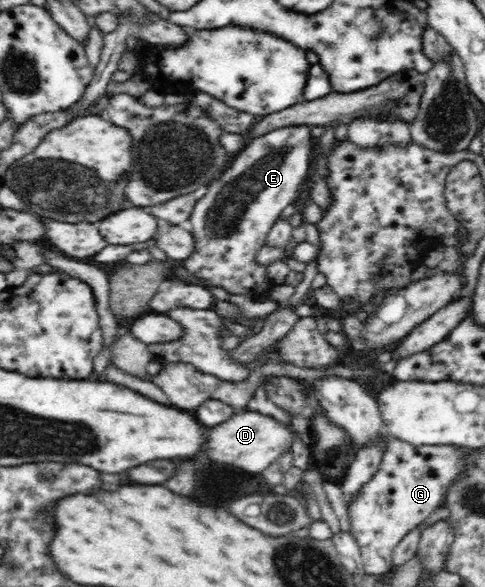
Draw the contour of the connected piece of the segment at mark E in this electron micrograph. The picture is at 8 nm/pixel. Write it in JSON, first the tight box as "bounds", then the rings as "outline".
{"bounds":[182,125,315,300],"outline":[[[308,125],[274,129],[247,143],[233,158],[230,167],[221,173],[221,177],[208,183],[206,196],[194,205],[186,224],[194,236],[194,253],[182,259],[183,267],[195,277],[212,281],[213,285],[223,287],[232,295],[248,295],[254,300],[269,295],[274,286],[266,278],[266,267],[256,263],[255,257],[266,245],[267,235],[284,207],[296,201],[298,189],[310,171],[315,147],[314,136]]]}

